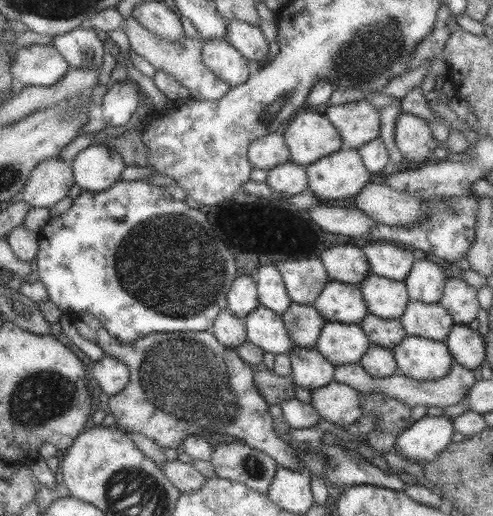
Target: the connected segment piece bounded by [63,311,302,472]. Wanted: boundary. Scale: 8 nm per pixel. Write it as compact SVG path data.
M81 311L63 312L77 332L101 348L105 355L119 359L128 368L128 384L117 394L108 396L109 412L115 416L126 432L138 432L160 446L175 449L189 435L208 436L213 432L228 434L244 441L270 456L277 466L299 472L302 469L296 450L279 439L274 428L274 420L267 412L268 404L253 385L254 369L245 362L235 349L227 348L216 341L213 333L207 331L152 332L125 344L112 336L91 314Z

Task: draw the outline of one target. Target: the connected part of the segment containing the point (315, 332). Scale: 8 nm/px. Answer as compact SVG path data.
M292 302L280 315L285 330L295 346L313 349L325 321L315 307Z

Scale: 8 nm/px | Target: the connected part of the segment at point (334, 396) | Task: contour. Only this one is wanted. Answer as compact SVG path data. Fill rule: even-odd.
M336 380L328 383L321 388L315 388L311 391L310 404L321 420L326 420L351 430L352 424L361 416L360 398L364 396L351 388L351 386L340 384Z

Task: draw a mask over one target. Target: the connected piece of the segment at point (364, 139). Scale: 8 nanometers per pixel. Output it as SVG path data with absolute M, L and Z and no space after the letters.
M363 97L357 101L325 107L321 111L325 119L335 127L341 141L351 149L359 149L363 144L378 138L378 110L363 100Z

